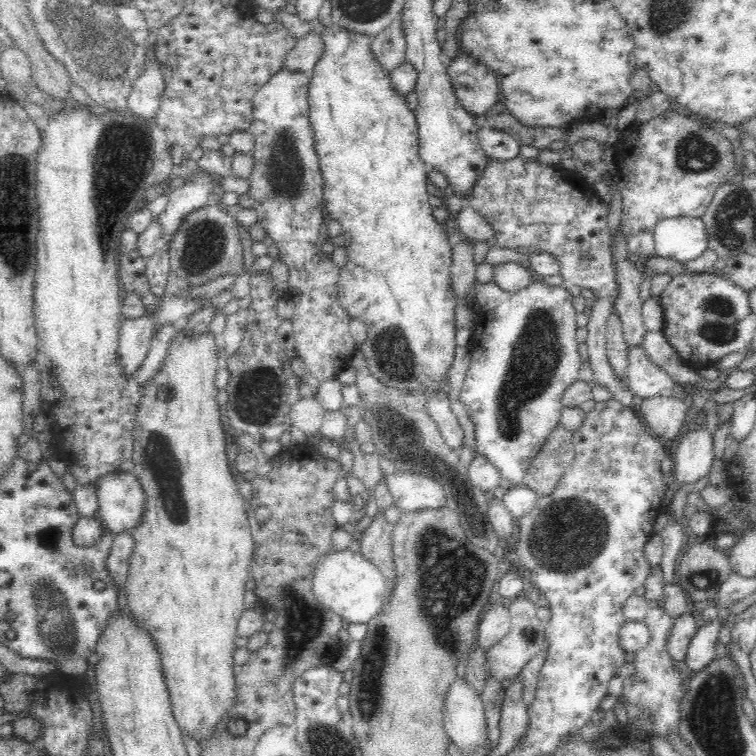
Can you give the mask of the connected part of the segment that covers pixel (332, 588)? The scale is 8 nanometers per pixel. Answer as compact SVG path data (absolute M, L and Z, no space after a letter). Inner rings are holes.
M332 546L316 564L312 589L321 606L328 608L350 623L372 621L384 608L388 588L380 568L365 558L361 550L336 550Z

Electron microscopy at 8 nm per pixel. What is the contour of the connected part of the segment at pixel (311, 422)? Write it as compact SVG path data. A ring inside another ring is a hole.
M314 396L301 397L290 411L292 425L298 427L305 436L312 438L320 432L325 410Z

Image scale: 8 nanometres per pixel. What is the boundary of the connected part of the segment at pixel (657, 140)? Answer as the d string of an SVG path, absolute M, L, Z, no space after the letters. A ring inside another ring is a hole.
M672 109L619 131L612 148L616 154L614 180L622 208L619 232L626 241L627 252L638 254L642 259L655 254L653 232L660 220L701 218L716 189L727 182L726 176L736 166L736 146L726 132L717 132L708 124Z

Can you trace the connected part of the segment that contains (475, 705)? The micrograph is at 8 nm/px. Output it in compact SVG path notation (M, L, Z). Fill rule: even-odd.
M456 675L444 694L443 727L448 733L449 740L457 746L460 752L469 753L476 745L488 741L484 710L478 692L464 678Z

